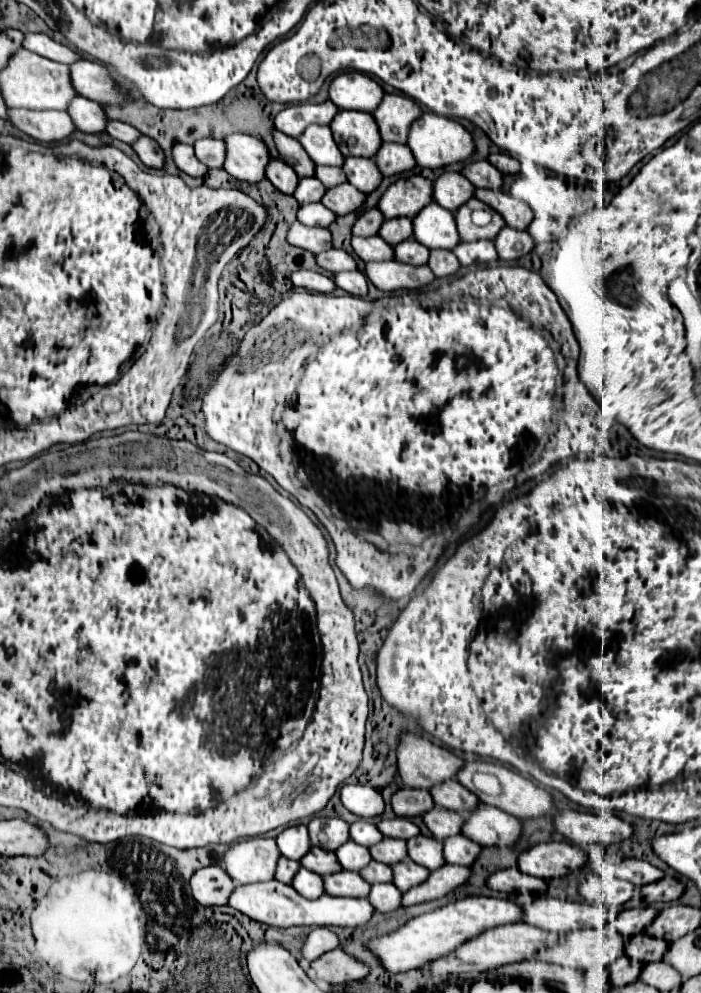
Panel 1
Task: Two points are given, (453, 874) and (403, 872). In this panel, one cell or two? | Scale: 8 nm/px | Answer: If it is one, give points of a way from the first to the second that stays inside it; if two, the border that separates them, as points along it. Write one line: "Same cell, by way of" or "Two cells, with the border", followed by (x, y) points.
Two cells, with the border (403, 894), (407, 893), (410, 889), (413, 889), (413, 886), (418, 886), (424, 883), (425, 878), (428, 878), (431, 872)

